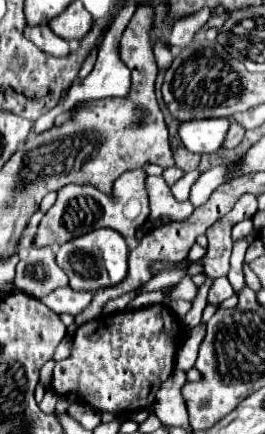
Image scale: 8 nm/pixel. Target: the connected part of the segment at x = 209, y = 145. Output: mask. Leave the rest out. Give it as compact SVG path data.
M191 119L179 123L179 137L191 153L215 153L221 149L229 119Z

